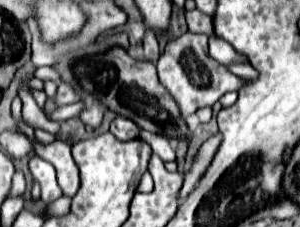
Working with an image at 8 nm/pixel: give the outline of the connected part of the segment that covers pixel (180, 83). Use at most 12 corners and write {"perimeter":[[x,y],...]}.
{"perimeter":[[207,35],[167,43],[159,81],[183,115],[213,107],[243,79],[209,57]]}

